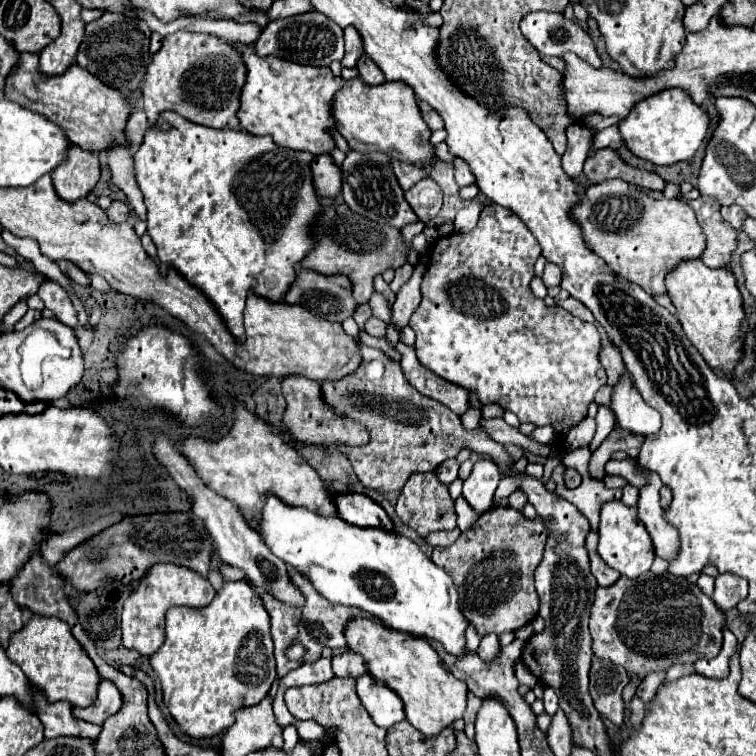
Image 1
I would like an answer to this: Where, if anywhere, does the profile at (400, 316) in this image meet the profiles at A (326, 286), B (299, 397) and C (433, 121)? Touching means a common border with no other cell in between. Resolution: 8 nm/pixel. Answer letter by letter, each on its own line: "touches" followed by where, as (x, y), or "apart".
A: apart
B: apart
C: apart

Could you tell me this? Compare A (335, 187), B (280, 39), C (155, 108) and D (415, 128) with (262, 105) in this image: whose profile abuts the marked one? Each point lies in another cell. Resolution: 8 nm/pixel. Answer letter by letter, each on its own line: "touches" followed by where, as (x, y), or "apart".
A: touches (322, 153)
B: touches (286, 59)
C: touches (245, 77)
D: touches (332, 105)

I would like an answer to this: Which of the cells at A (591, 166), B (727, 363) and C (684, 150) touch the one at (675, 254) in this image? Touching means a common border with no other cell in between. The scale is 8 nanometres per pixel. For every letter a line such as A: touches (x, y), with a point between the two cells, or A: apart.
A: touches (629, 183)
B: touches (674, 267)
C: apart

